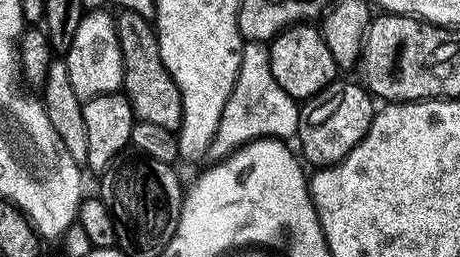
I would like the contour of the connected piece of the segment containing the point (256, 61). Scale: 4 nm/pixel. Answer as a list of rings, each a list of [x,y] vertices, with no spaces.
[[[265,42],[245,43],[232,96],[228,96],[228,104],[224,104],[216,136],[212,136],[212,144],[206,149],[205,161],[210,164],[223,162],[235,150],[261,138],[293,139],[298,133],[299,109],[296,99],[288,96],[288,92],[276,84],[276,76],[272,76],[269,45]]]

